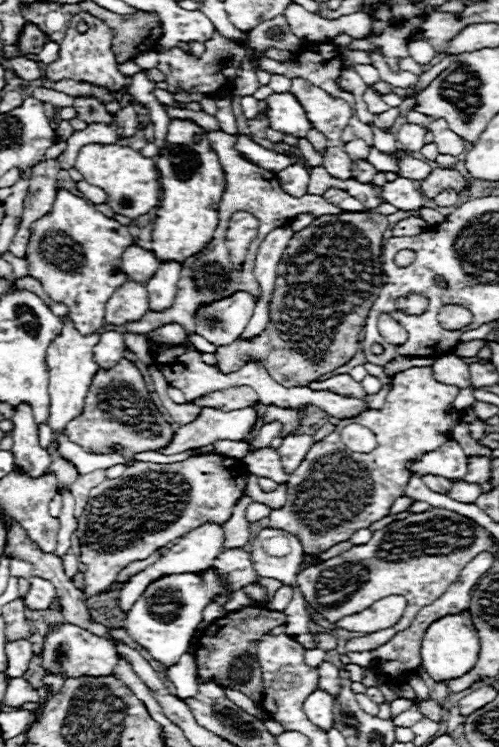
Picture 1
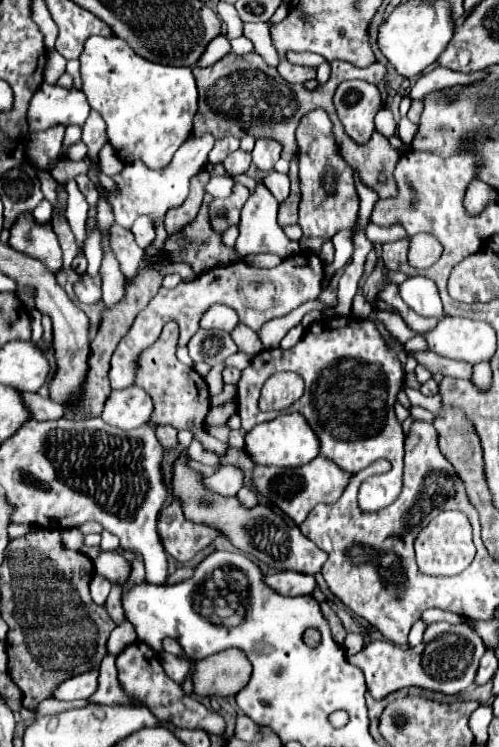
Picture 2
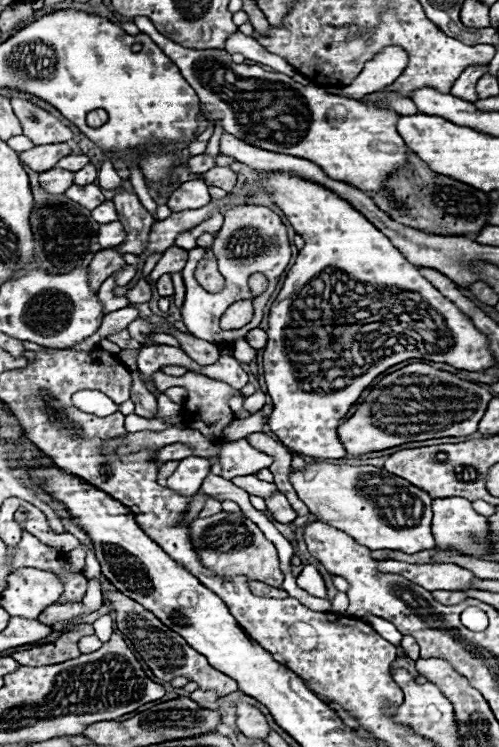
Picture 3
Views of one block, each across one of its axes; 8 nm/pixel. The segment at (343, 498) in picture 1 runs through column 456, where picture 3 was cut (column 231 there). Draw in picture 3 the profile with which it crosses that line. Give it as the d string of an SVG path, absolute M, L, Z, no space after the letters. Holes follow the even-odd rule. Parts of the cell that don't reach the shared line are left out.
M154 372L152 374L152 382L154 382L154 386L159 393L163 393L164 390L172 386L184 386L188 390L188 396L186 396L186 402L184 402L182 416L188 422L188 428L200 430L210 440L220 440L222 430L234 420L232 418L232 410L226 404L226 398L232 396L232 394L240 394L240 392L234 390L234 388L230 388L224 382L206 378L206 376L198 376L198 374L192 374L192 372L186 372L184 376L178 376L178 378L176 376L166 376L162 372Z

